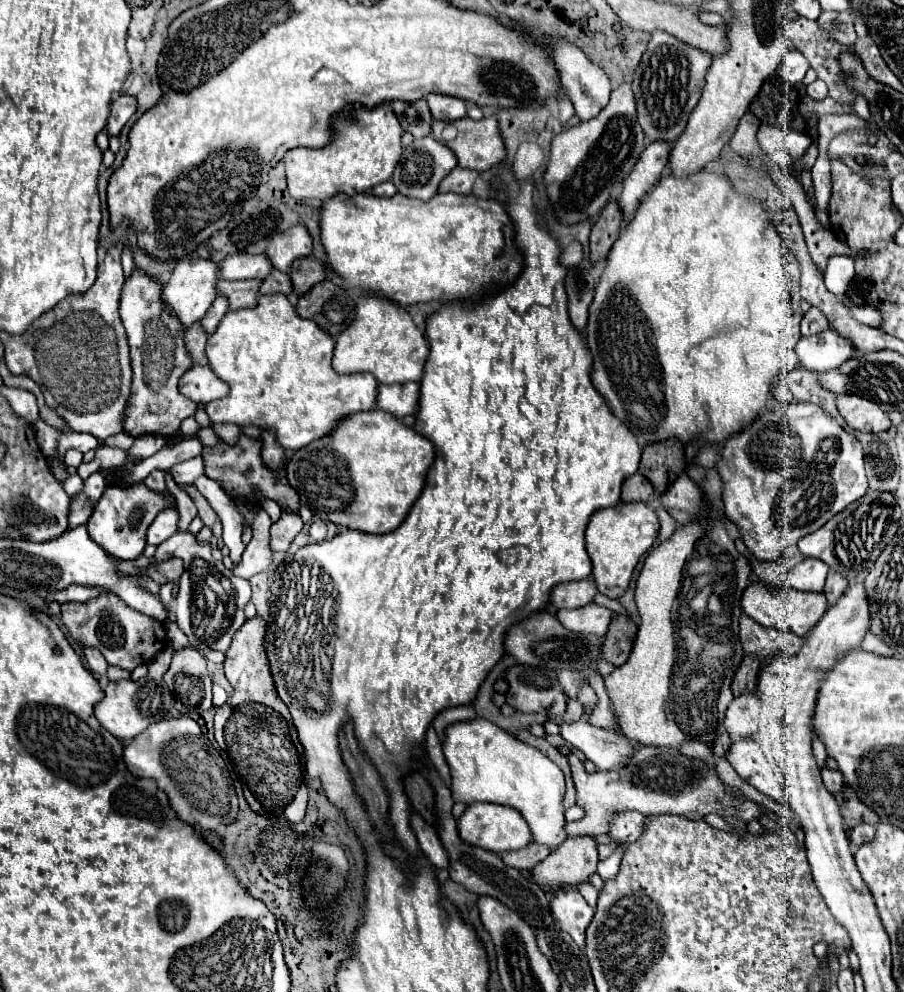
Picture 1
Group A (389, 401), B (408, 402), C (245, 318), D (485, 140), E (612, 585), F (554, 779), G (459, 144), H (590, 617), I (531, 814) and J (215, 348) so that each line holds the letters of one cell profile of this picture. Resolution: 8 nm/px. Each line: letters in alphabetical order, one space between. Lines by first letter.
A B
C J
D G
E
F I
H

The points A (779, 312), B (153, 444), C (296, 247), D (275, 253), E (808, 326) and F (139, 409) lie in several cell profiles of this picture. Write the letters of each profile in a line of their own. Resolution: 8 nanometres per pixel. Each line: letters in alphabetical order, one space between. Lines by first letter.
A
B
C D
E
F

